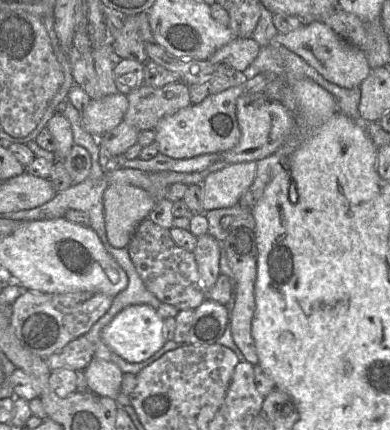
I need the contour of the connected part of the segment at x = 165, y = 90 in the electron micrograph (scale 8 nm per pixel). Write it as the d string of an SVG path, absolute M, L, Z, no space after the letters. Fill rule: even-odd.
M182 82L170 83L159 88L142 84L127 95L127 100L128 108L123 120L139 132L154 130L161 119L192 104L188 86Z

